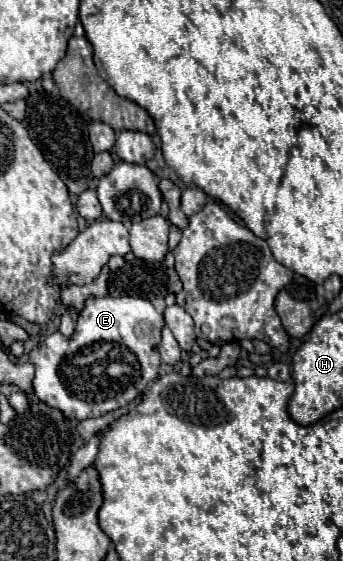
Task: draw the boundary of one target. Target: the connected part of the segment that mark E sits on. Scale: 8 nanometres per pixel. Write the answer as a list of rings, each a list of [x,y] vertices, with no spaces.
[[[90,295],[70,337],[56,331],[28,353],[28,361],[36,367],[36,397],[78,421],[132,403],[158,375],[160,355],[156,345],[162,325],[164,317],[146,299]]]

